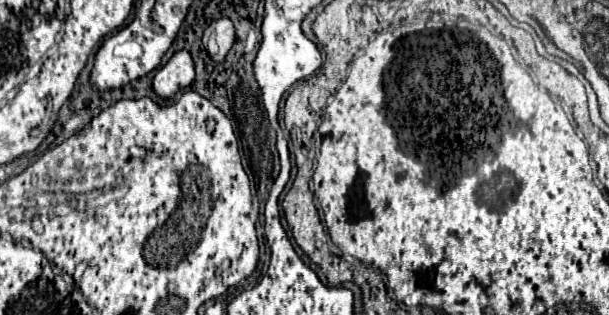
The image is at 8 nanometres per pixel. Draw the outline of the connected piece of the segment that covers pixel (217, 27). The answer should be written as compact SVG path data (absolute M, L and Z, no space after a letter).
M218 19L212 21L202 37L202 45L206 45L206 51L212 61L224 61L226 53L230 51L232 43L236 41L234 37L234 27L230 19Z

